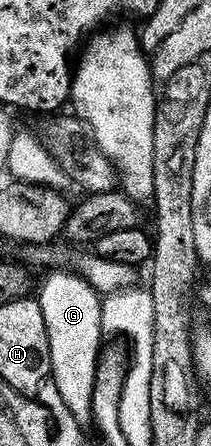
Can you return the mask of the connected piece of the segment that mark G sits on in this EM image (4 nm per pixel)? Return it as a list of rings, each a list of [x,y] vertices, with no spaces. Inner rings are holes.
[[[55,268],[50,271],[51,274],[43,282],[43,287],[40,288],[39,294],[37,290],[37,301],[41,308],[41,316],[45,316],[45,332],[49,336],[49,360],[51,361],[51,377],[50,381],[57,384],[57,392],[61,392],[61,400],[65,400],[65,408],[69,408],[69,412],[73,412],[75,419],[80,424],[87,424],[91,422],[91,401],[93,400],[93,384],[95,383],[95,365],[99,362],[101,353],[101,345],[99,341],[105,338],[105,331],[103,328],[103,307],[104,303],[101,301],[101,294],[91,287],[86,279],[79,276],[79,274],[72,272],[67,268]]]

